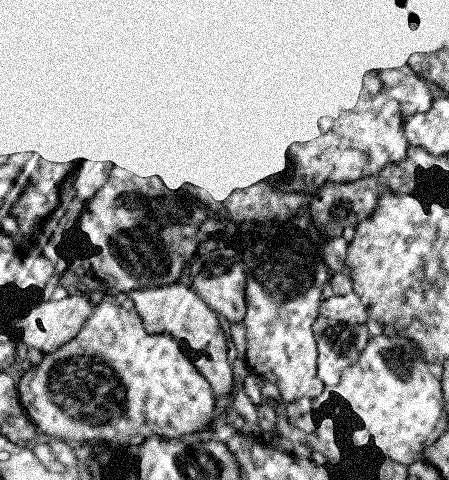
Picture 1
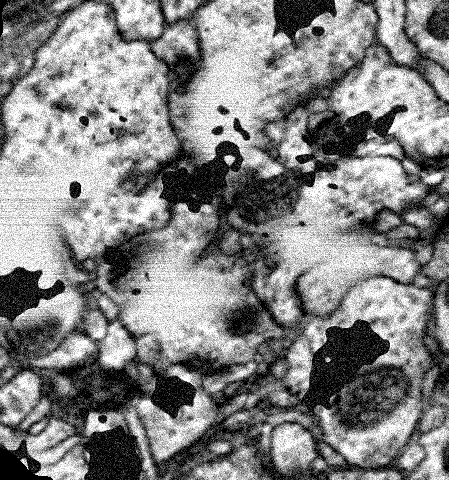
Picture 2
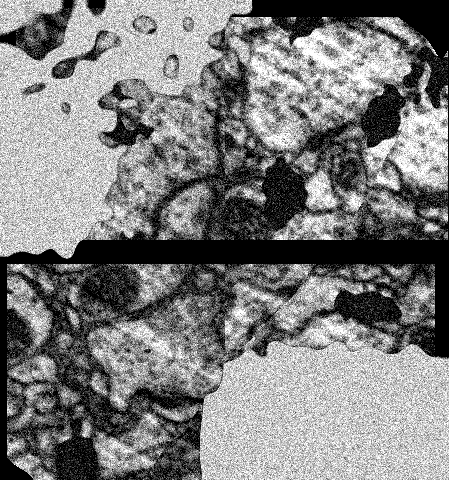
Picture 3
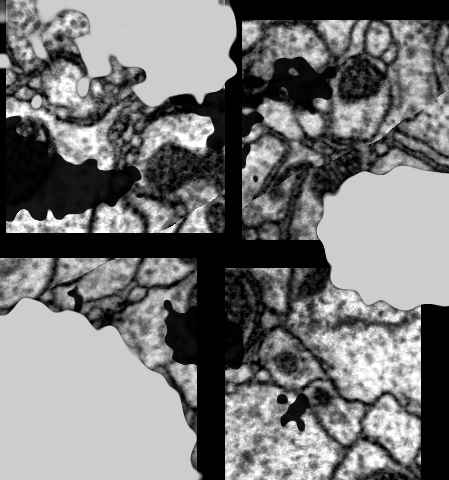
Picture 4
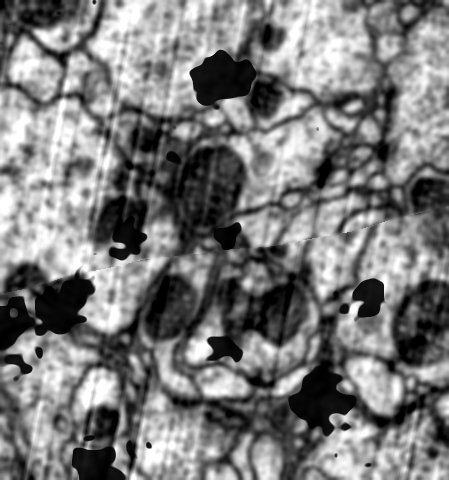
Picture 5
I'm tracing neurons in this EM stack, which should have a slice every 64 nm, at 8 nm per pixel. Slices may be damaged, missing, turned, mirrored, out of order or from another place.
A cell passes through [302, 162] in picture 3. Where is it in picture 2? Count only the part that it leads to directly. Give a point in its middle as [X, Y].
[274, 130]

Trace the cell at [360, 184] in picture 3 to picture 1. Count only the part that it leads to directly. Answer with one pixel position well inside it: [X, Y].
[341, 343]

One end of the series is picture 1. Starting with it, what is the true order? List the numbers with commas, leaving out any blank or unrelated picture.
1, 5, 4, 2, 3

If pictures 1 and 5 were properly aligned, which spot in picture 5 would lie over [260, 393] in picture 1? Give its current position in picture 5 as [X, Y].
[342, 164]

